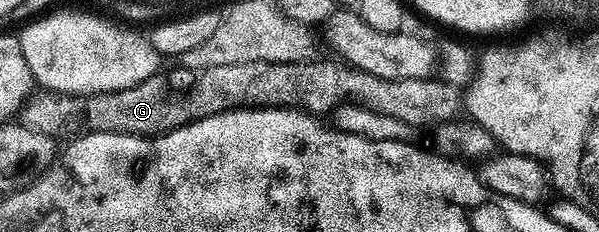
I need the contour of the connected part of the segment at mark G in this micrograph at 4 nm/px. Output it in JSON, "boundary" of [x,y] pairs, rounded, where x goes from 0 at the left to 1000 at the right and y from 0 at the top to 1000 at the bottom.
{"boundary":[[[536,254],[533,267],[511,272],[511,276],[451,276],[447,267],[412,267],[399,272],[397,280],[381,284],[356,284],[351,297],[344,297],[341,310],[327,315],[327,345],[316,379],[304,379],[290,388],[287,366],[272,323],[262,319],[257,328],[245,328],[237,353],[229,362],[217,362],[212,371],[202,371],[187,384],[184,397],[150,397],[145,414],[124,414],[117,397],[82,397],[78,388],[62,392],[58,405],[48,409],[37,448],[37,530],[45,560],[62,565],[63,578],[73,578],[88,586],[92,595],[125,595],[142,569],[189,569],[190,578],[224,578],[225,586],[264,586],[270,569],[282,569],[292,552],[302,552],[311,543],[317,526],[326,517],[336,517],[337,509],[351,509],[357,491],[366,483],[381,483],[386,466],[504,466],[509,483],[519,483],[523,491],[548,491],[554,470],[569,440],[593,440],[606,453],[608,466],[618,466],[634,491],[644,491],[654,509],[664,509],[664,526],[678,526],[678,543],[696,560],[706,560],[706,552],[716,552],[716,560],[726,560],[738,534],[753,534],[770,496],[771,483],[771,397],[766,375],[755,366],[751,353],[740,336],[716,336],[706,345],[705,336],[674,336],[671,345],[646,345],[644,336],[631,336],[624,319],[611,319],[604,302],[586,284],[576,284],[573,272],[559,267],[553,276],[551,263]]]}

